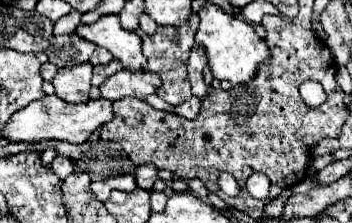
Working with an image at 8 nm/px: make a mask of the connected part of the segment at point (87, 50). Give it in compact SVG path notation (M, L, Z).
M55 36L51 42L51 48L47 48L49 62L63 68L63 66L75 66L89 60L97 46L89 40L81 40L81 36Z

